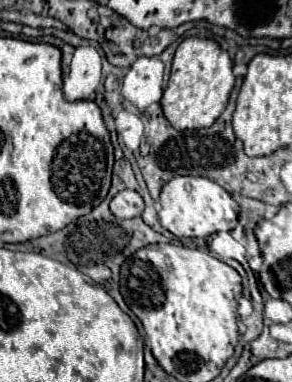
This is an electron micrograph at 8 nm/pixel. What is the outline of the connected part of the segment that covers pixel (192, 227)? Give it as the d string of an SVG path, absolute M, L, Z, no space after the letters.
M173 177L161 189L161 211L159 223L171 231L177 239L181 237L209 237L219 231L231 231L237 227L239 205L235 199L215 181L207 177Z

